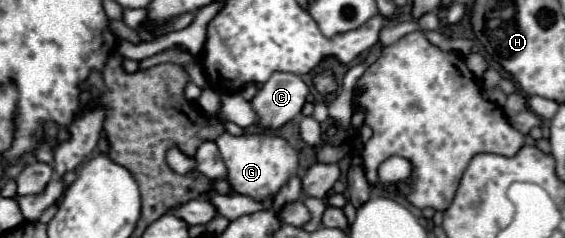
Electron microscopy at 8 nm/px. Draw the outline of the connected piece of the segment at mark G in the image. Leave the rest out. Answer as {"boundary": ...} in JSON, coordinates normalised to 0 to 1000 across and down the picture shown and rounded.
{"boundary":[[[405,555],[391,563],[381,605],[398,672],[405,714],[402,756],[419,815],[444,824],[451,840],[469,840],[480,815],[490,815],[494,790],[529,723],[526,639],[494,571],[476,563],[441,563],[441,571],[409,571]]]}

